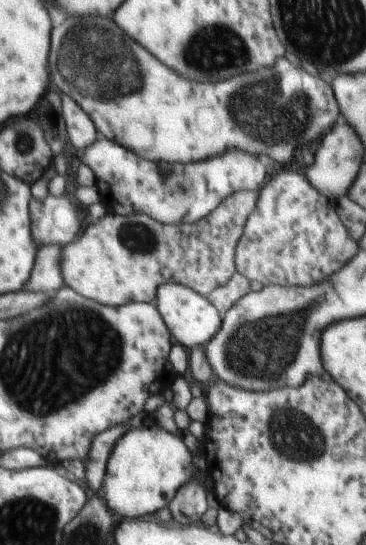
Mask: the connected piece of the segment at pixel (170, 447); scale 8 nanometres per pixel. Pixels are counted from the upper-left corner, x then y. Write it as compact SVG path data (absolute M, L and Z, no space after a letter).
M145 425L127 429L119 438L116 443L113 443L109 456L106 460L105 472L102 478L100 488L103 488L103 498L105 504L121 518L139 518L157 512L163 507L169 506L173 500L173 490L181 488L189 476L189 468L187 472L183 470L183 464L189 464L189 452L183 446L183 442L173 436L169 432L159 428L148 428Z

